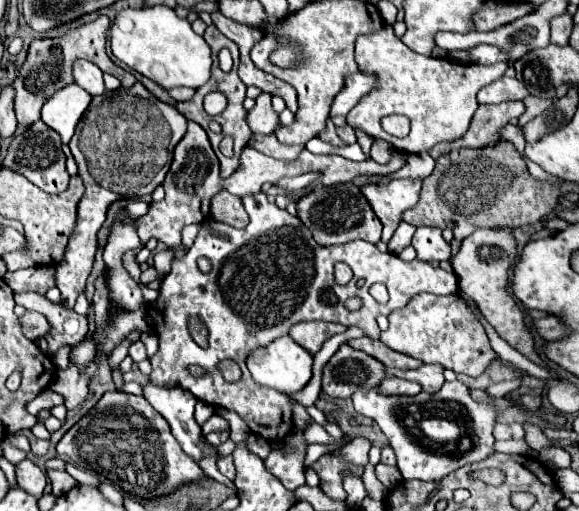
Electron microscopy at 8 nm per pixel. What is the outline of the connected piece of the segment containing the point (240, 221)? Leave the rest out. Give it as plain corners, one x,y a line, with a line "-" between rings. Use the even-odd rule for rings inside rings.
221,190
219,196
211,198
211,216
217,222
225,222
237,228
243,228
249,220
241,198
229,194
227,190

